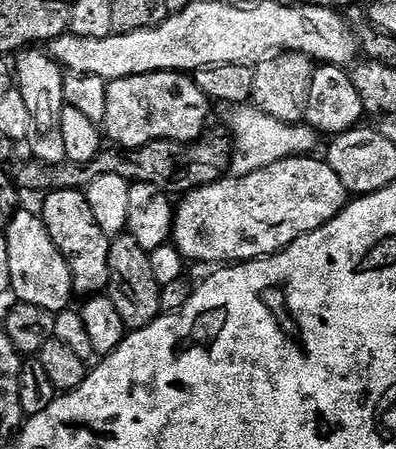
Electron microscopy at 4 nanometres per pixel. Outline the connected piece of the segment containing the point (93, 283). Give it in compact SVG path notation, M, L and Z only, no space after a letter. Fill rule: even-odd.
M53 190L46 195L41 209L41 217L53 244L57 244L57 252L65 260L65 264L71 273L71 288L76 295L94 296L104 293L109 284L109 248L111 238L97 225L97 219L93 216L93 208L89 208L89 200L83 190Z

